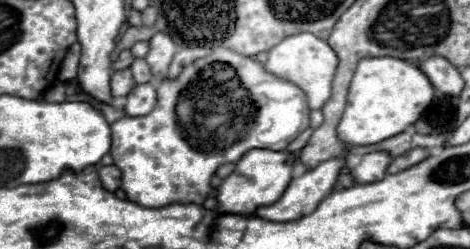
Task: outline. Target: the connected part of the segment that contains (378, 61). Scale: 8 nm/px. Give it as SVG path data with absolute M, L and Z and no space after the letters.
M365 58L357 64L355 76L349 86L347 106L337 126L337 136L349 146L367 146L383 142L391 136L405 132L419 120L423 110L433 100L433 86L419 72L419 66L399 58Z

